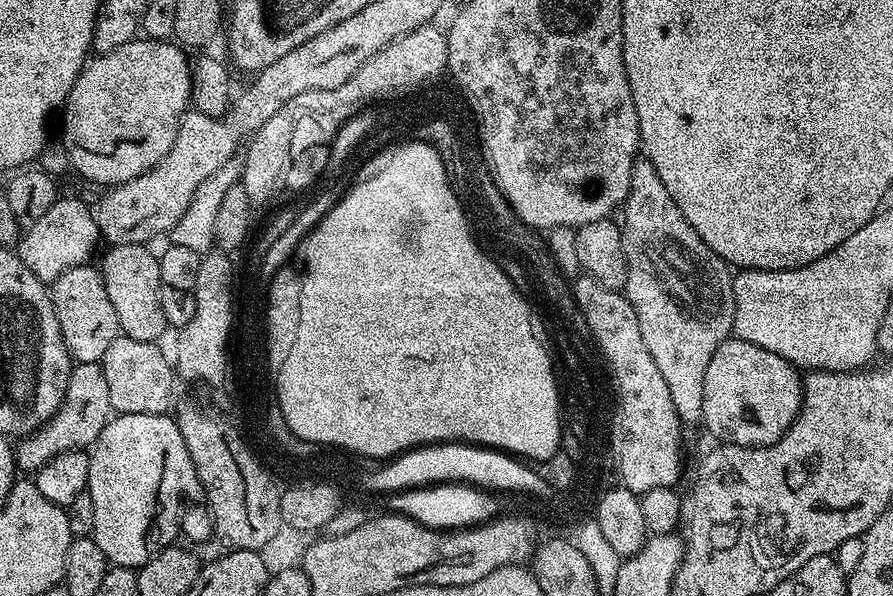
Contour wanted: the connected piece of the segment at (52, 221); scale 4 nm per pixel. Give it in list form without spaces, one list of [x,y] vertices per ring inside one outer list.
[[[57,198],[54,206],[42,214],[34,223],[23,229],[18,255],[20,261],[46,286],[51,285],[66,270],[74,266],[89,263],[96,252],[96,243],[101,243],[102,237],[96,226],[95,211],[82,201],[67,198]]]

